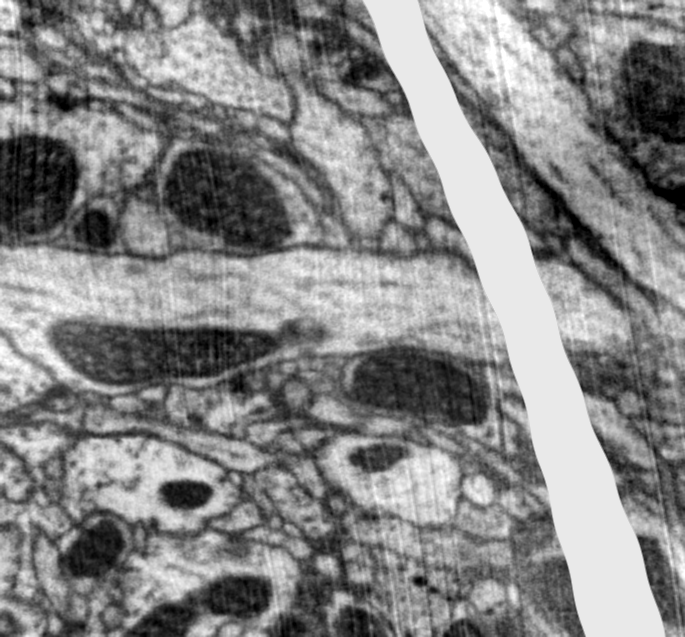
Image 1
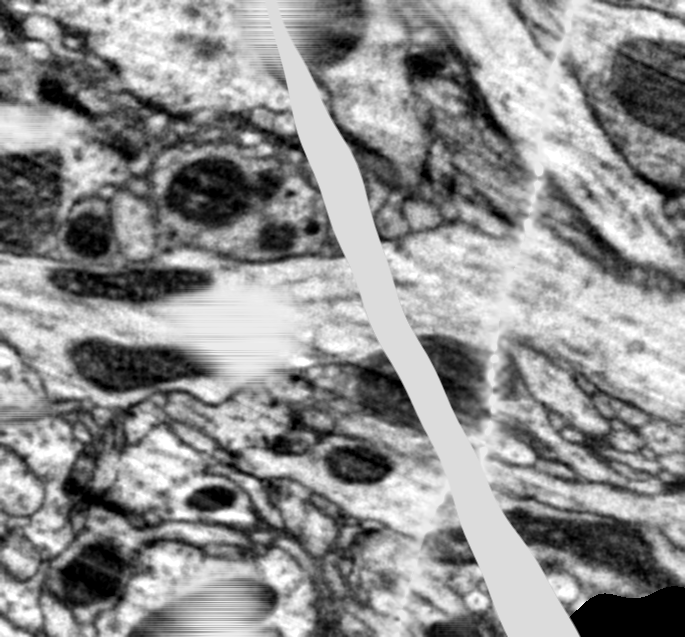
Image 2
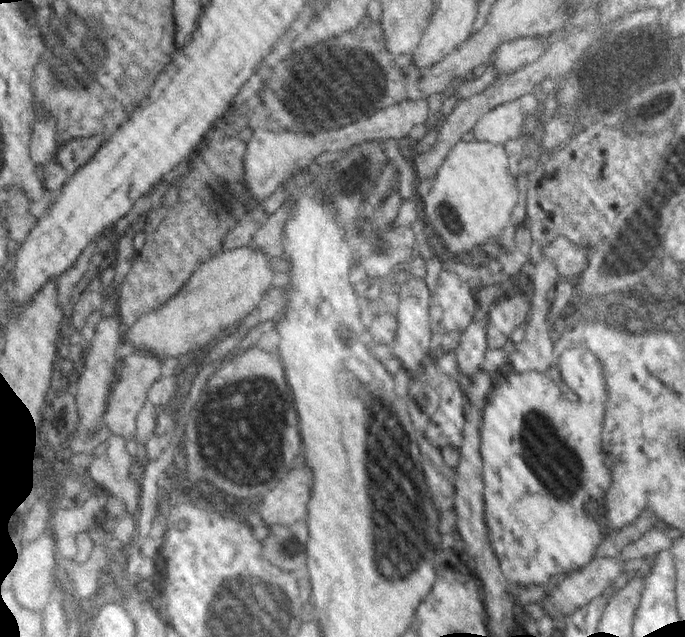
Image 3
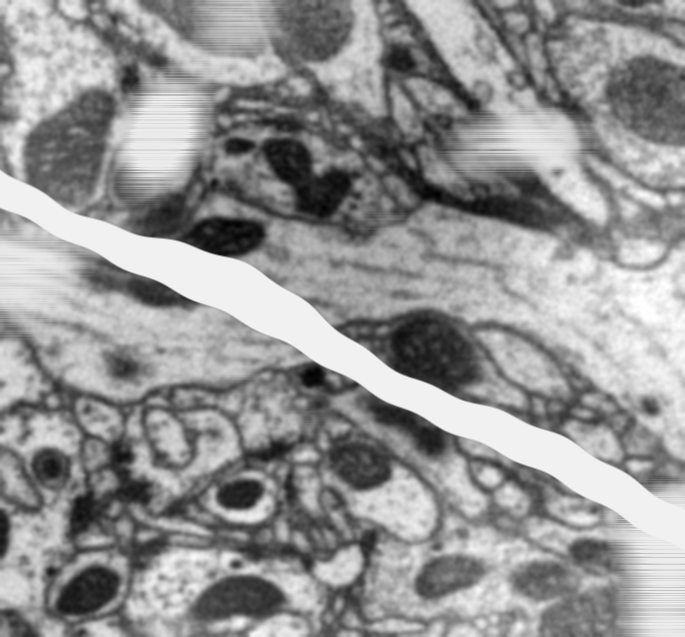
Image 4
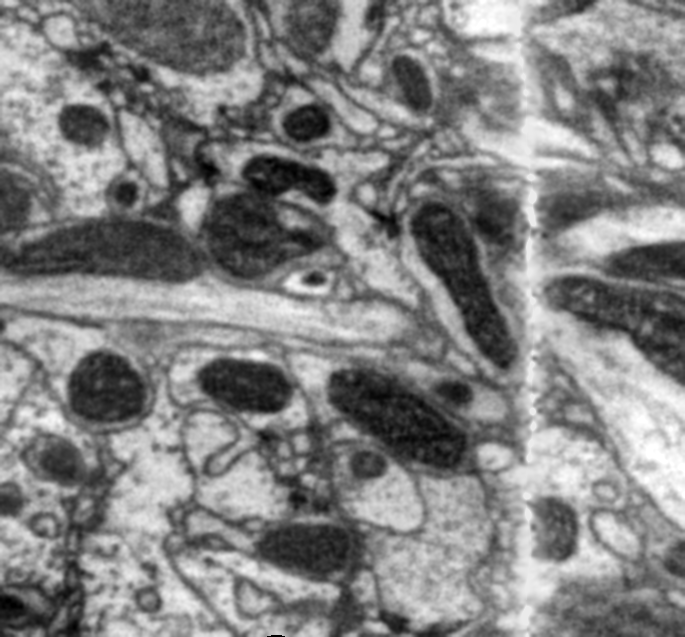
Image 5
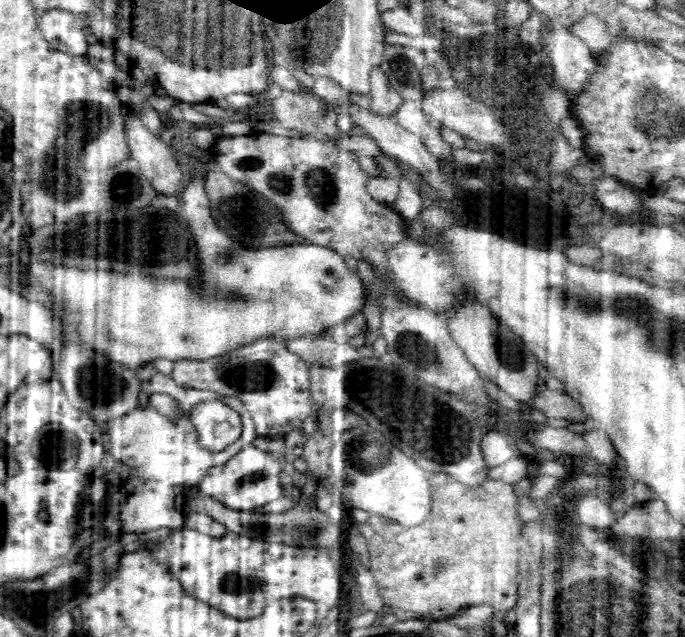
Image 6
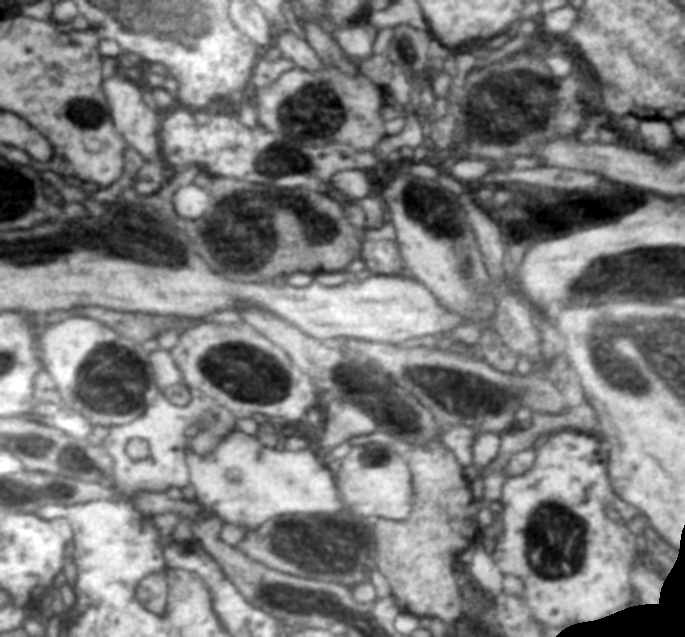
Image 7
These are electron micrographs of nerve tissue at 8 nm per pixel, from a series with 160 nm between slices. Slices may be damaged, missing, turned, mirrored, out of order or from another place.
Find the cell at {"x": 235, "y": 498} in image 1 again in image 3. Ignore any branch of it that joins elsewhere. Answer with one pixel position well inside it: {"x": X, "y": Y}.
{"x": 545, "y": 474}

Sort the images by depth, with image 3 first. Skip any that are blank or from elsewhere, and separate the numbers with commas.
3, 1, 2, 4, 6, 5, 7

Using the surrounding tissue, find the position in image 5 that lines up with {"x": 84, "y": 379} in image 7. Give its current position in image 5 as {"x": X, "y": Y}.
{"x": 84, "y": 388}

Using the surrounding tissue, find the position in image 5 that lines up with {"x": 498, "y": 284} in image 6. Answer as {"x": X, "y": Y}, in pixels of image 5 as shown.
{"x": 499, "y": 293}

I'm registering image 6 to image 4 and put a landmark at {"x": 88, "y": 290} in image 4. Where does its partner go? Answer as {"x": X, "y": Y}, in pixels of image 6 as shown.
{"x": 94, "y": 277}

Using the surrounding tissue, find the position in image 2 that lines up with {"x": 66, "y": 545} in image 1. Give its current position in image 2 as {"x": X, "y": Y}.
{"x": 63, "y": 556}

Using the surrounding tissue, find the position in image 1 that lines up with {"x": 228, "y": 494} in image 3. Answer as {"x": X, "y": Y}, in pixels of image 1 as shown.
{"x": 163, "y": 186}

